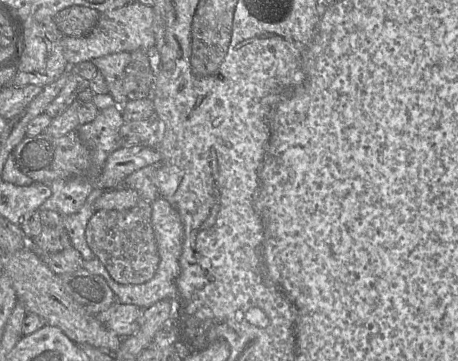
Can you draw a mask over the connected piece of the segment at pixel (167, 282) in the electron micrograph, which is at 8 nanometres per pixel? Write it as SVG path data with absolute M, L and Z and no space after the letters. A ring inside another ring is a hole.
M159 197L151 203L151 221L154 229L158 252L159 265L155 275L142 284L121 284L116 282L108 273L105 266L98 258L84 260L83 268L91 273L102 276L111 290L116 295L116 302L133 304L141 309L146 309L163 299L176 300L178 298L177 279L180 275L180 256L183 244L183 223L178 211L164 198Z

